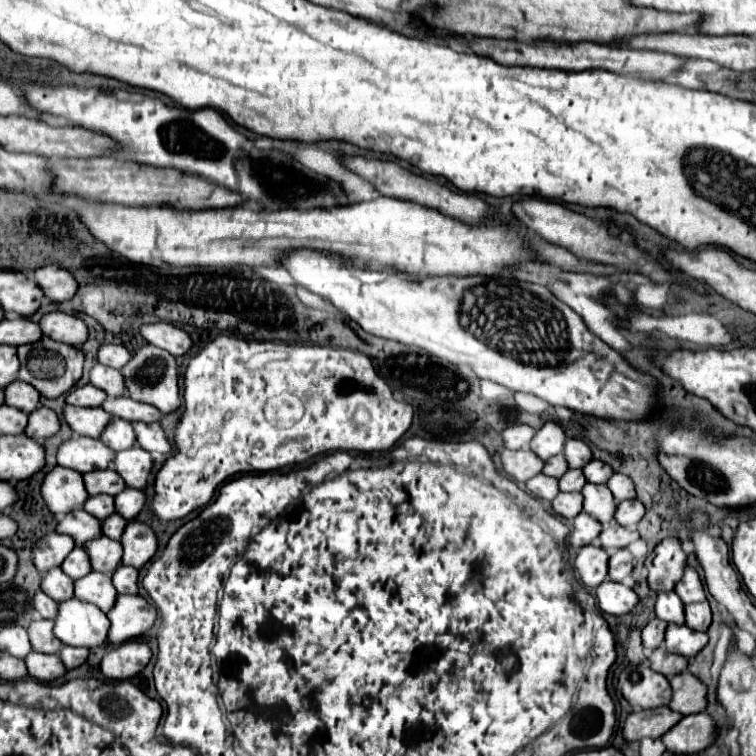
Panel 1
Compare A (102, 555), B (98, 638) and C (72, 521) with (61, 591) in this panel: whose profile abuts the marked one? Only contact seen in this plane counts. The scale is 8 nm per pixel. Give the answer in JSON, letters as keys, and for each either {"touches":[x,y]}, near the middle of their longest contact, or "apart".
{"A":"apart","B":{"touches":[66,600]},"C":"apart"}

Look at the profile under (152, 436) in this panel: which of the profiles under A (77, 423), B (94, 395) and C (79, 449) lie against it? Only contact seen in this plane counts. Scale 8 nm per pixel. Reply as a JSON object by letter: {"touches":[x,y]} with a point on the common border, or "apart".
{"A":"apart","B":"apart","C":"apart"}

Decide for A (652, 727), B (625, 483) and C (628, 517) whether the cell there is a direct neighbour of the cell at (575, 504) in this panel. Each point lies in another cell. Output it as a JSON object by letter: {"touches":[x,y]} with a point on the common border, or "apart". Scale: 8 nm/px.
{"A":"apart","B":"apart","C":"apart"}

